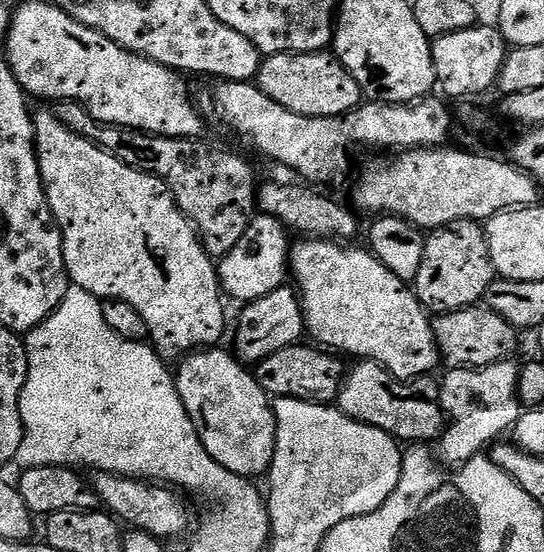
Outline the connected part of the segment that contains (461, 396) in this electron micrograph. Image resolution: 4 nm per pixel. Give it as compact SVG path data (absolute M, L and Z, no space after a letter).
M506 360L490 366L453 368L445 379L440 379L441 407L445 409L448 425L436 443L435 454L446 467L456 468L478 457L485 445L496 443L505 429L506 433L521 419L523 403L517 397L519 366L515 363Z

